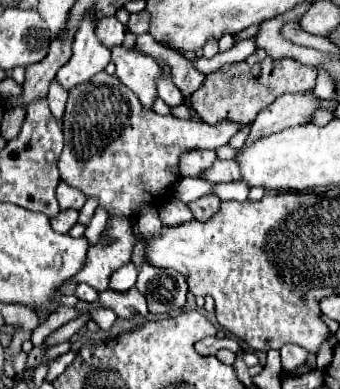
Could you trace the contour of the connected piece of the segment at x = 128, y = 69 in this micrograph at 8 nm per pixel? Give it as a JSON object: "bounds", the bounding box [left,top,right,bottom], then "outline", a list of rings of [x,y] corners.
{"bounds":[112,47,162,109],"outline":[[[112,47],[112,61],[116,65],[116,77],[136,93],[146,109],[150,109],[156,99],[158,75],[162,75],[156,59],[142,55],[136,49],[126,51],[124,47]]]}

